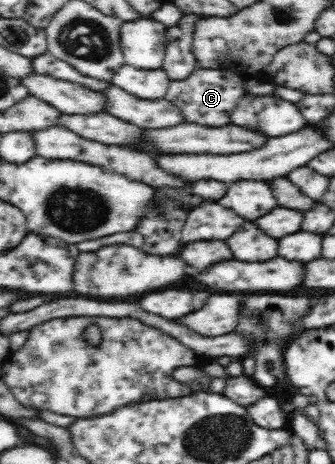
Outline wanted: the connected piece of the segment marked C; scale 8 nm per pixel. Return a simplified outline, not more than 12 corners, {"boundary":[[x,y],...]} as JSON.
{"boundary":[[198,69],[171,81],[165,99],[183,119],[231,123],[247,93],[232,70]]}

